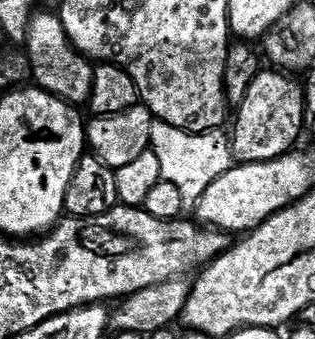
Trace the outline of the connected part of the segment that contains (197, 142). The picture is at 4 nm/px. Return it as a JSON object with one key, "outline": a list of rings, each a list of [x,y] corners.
{"outline":[[[151,120],[149,149],[156,155],[156,159],[160,159],[162,180],[176,183],[186,202],[197,203],[204,191],[208,191],[208,187],[212,187],[212,183],[216,183],[216,179],[220,179],[220,175],[227,173],[235,164],[231,138],[227,134],[225,137],[224,134],[222,129],[189,133],[163,121]]]}

